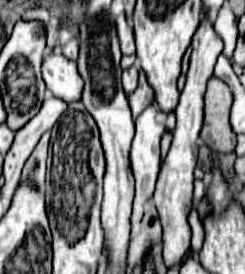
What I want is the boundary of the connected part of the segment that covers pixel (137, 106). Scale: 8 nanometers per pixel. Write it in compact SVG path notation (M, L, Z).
M140 71L140 83L138 83L136 91L132 91L132 95L128 95L128 101L130 101L130 107L132 107L132 115L134 117L138 117L146 109L146 105L150 101L154 101L154 91L148 85L146 75L142 71Z

